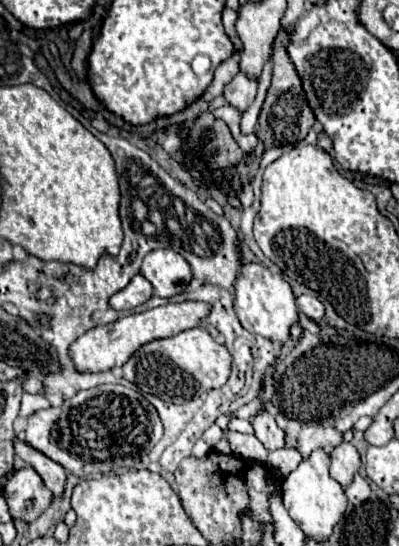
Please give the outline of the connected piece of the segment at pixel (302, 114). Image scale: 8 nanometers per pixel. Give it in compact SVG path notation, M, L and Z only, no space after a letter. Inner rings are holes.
M280 32L276 42L274 42L274 50L272 50L272 60L274 60L274 70L272 70L272 84L268 88L266 100L262 104L260 116L258 116L258 130L260 130L260 140L264 142L264 148L274 148L274 146L292 146L300 140L306 138L308 130L312 128L312 124L316 122L312 110L308 110L308 102L304 98L302 86L300 86L300 78L286 54L286 44L288 44L290 34Z

